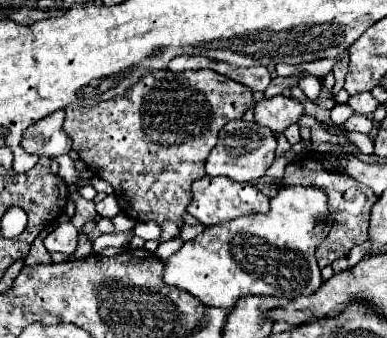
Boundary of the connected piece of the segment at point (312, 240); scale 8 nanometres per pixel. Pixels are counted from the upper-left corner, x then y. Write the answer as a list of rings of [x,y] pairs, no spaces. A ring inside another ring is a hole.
[[[279,187],[279,193],[271,199],[269,213],[253,213],[247,217],[233,219],[229,223],[219,223],[205,227],[195,239],[185,241],[183,247],[165,259],[163,281],[167,285],[187,289],[207,307],[219,307],[227,313],[233,311],[239,297],[245,295],[271,295],[277,299],[295,299],[299,295],[313,295],[323,279],[321,269],[315,261],[317,245],[327,237],[333,227],[333,219],[327,211],[327,197],[317,187]]]

